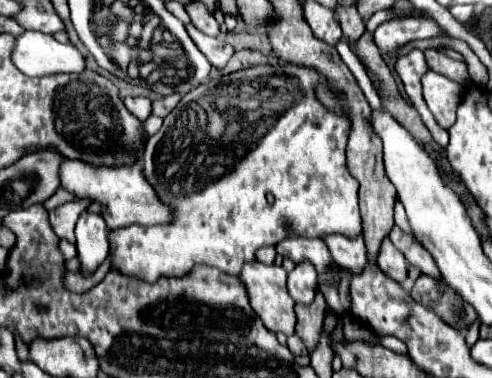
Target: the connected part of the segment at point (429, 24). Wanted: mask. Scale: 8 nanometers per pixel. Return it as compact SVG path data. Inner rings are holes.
M411 17L399 21L381 23L375 29L375 43L381 55L397 57L399 49L417 39L431 39L431 37L445 37L447 33L437 25L433 17Z

